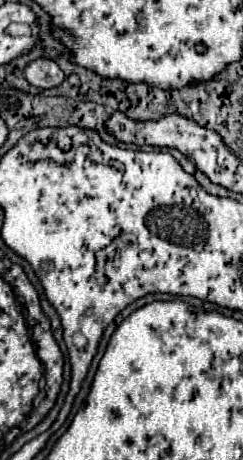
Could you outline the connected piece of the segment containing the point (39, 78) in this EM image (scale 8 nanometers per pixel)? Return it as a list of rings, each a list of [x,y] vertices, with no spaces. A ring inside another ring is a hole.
[[[36,59],[32,61],[26,69],[24,69],[26,79],[30,81],[30,85],[40,87],[40,89],[48,89],[48,87],[56,87],[64,81],[64,73],[58,67],[56,61],[52,59]]]

